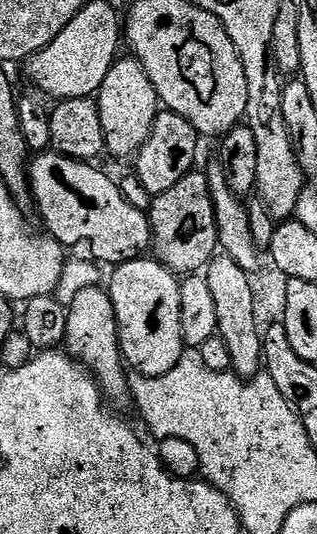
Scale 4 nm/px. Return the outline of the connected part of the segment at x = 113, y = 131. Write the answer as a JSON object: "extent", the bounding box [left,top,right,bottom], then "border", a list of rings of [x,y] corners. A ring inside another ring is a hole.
{"extent":[96,55,160,159],"border":[[[133,55],[124,57],[115,60],[97,91],[96,100],[100,124],[104,127],[106,153],[109,156],[134,159],[137,158],[140,147],[144,147],[148,135],[152,135],[152,127],[160,112],[160,102],[156,87],[152,87],[152,79],[148,79],[148,71],[144,71],[144,67]]]}

